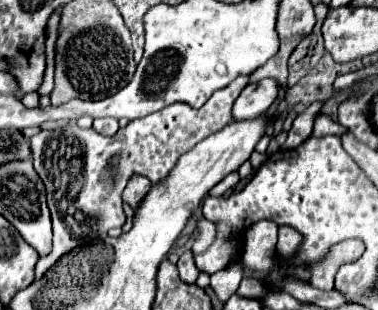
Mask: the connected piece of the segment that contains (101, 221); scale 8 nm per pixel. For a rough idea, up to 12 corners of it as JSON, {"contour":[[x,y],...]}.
{"contour":[[234,79],[116,135],[70,123],[30,139],[54,247],[34,281],[124,225],[134,173],[164,179],[232,121]]}

